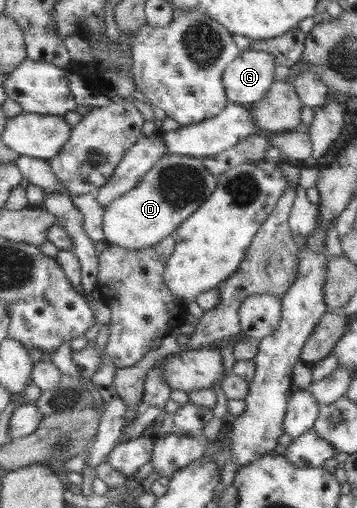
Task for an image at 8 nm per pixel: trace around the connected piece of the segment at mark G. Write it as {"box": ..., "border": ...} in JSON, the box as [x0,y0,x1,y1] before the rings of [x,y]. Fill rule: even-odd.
{"box":[223,51,276,105],"border":[[[244,51],[223,76],[228,101],[252,105],[264,100],[274,84],[276,65],[266,51]]]}

